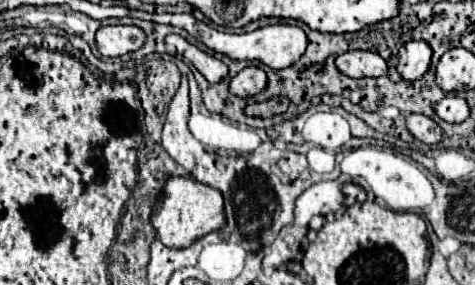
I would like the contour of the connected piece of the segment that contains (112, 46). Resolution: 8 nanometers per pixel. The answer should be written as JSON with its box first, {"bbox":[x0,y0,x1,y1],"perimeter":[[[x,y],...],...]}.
{"bbox":[96,26,146,56],"perimeter":[[[100,26],[96,46],[102,56],[122,56],[142,48],[146,34],[138,26]]]}

